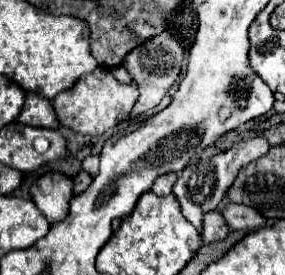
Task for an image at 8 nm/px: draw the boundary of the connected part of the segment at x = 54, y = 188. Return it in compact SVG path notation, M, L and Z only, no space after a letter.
M52 172L44 174L30 190L34 204L46 216L50 224L56 224L68 216L68 206L72 200L72 180Z

